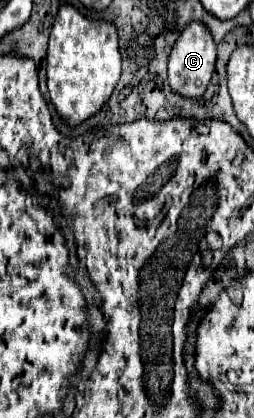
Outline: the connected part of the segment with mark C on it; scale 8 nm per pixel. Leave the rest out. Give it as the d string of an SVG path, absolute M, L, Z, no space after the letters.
M190 23L180 39L176 41L170 59L168 59L168 83L172 87L172 91L176 91L178 95L184 97L200 97L214 73L214 63L216 63L216 45L212 35L208 33L208 29L200 23Z

